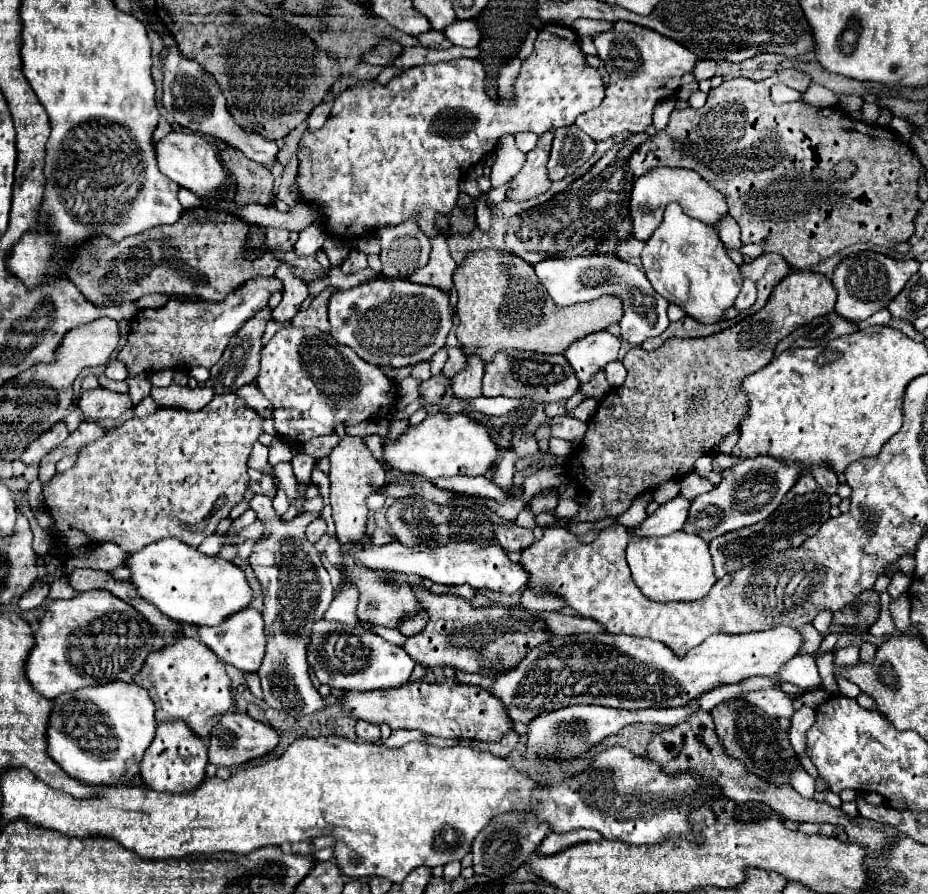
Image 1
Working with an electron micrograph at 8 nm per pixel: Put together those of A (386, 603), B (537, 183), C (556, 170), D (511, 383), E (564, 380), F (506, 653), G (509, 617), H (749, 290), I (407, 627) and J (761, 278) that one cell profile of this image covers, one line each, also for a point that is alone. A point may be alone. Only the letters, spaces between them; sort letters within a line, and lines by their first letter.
A
B
C
D E
F G
H
I
J

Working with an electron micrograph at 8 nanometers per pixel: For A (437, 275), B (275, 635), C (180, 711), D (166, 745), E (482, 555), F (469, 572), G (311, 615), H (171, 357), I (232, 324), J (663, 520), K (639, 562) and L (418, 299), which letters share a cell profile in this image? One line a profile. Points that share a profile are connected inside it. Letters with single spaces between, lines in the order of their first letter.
A
B G
C
D
E F
H I
J
K
L

